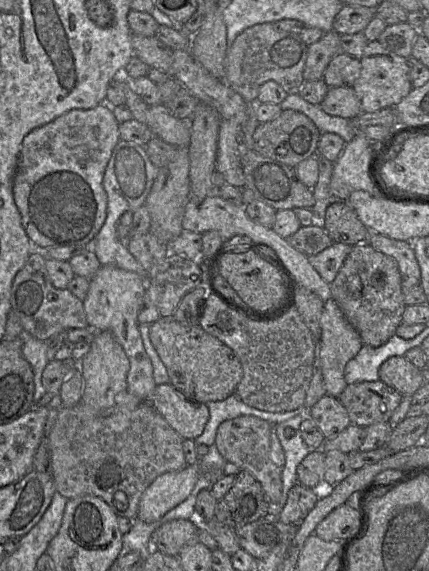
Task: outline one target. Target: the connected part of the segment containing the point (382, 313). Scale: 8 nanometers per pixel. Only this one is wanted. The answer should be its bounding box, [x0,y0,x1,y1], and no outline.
[330,242,407,347]

